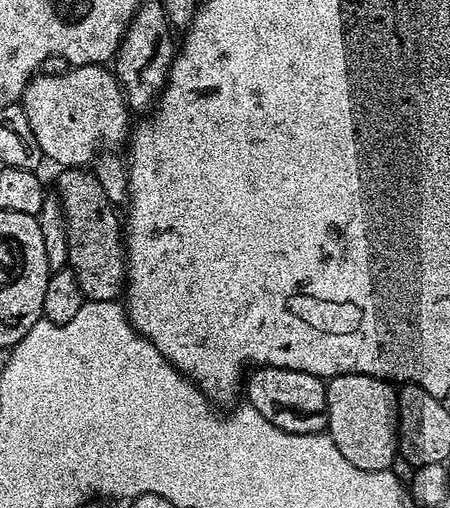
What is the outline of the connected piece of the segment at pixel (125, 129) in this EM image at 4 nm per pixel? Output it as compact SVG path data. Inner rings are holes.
M77 64L69 67L68 72L61 76L37 74L24 87L22 103L26 118L30 122L30 130L34 130L34 138L38 138L38 146L42 150L44 160L53 160L54 163L60 164L61 169L91 165L105 146L112 150L119 149L130 136L128 102L124 99L124 92L116 80L115 71L102 64Z

